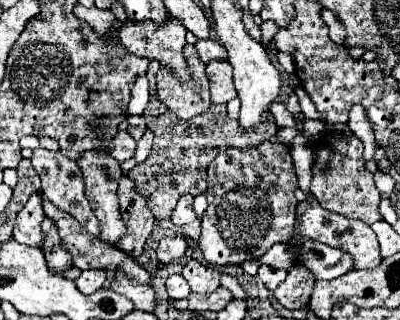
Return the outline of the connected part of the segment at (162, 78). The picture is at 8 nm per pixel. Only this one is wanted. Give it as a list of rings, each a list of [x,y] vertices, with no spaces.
[[[186,44],[184,58],[190,66],[192,82],[176,82],[168,74],[168,68],[162,66],[156,76],[156,94],[160,102],[174,112],[180,120],[190,120],[196,114],[202,114],[210,106],[210,80],[206,76],[206,64],[200,62],[196,48]]]

